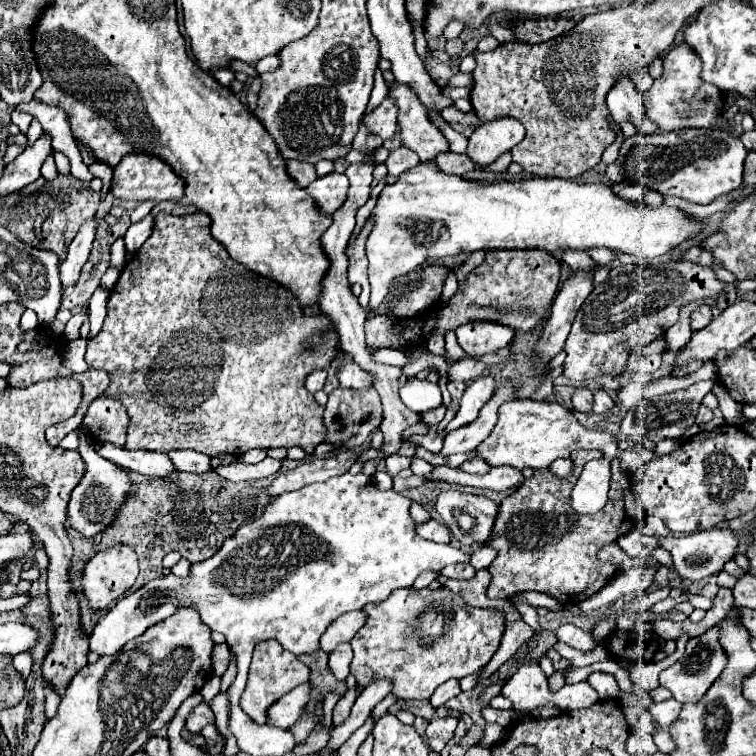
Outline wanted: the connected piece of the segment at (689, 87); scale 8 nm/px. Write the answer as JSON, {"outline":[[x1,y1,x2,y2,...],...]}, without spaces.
{"outline":[[686,42,670,48,664,54,664,74,656,78,650,92,644,94,646,116,662,132,680,130,680,128,716,128,716,130,728,130,728,132,734,130,730,120,724,118,722,114,722,108,724,108,722,90,702,82,700,70,702,70,700,56]]}

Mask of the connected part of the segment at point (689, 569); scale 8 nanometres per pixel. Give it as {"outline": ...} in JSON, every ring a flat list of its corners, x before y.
{"outline":[[720,528,688,534,688,536,682,536,682,538,672,535,666,537,654,535,653,537,661,543,661,547,671,553,674,570,690,582,700,582,702,578,706,578,710,574,718,574,722,570,724,562,734,558,734,554,736,554,734,548,736,548,736,542,738,542,736,536,730,530,720,530]]}

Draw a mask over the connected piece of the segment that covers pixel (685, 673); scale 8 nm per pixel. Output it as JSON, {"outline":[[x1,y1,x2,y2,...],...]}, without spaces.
{"outline":[[716,624,708,632,692,638,690,644,686,646,684,656,676,664,672,664,670,668,660,672,660,686,674,692,674,698,682,704,698,702,706,694,706,690,712,686,712,682,722,674,726,664,728,664,728,656,724,652,724,648,720,646,720,626]]}

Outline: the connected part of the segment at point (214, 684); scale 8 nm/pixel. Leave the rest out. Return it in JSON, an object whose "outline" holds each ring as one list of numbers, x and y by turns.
{"outline":[[213,675,206,681,199,693,203,696,203,701,210,706,212,698,220,692,221,677]]}

